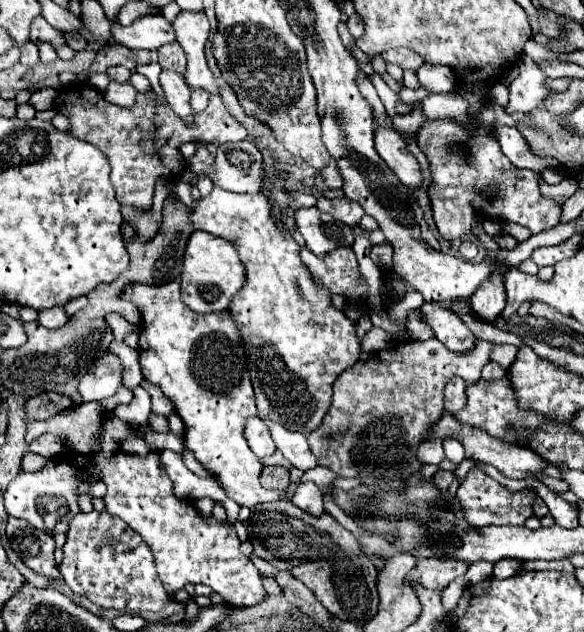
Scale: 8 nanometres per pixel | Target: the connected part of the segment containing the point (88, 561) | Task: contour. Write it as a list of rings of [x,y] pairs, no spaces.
[[[104,511],[78,513],[70,521],[62,551],[64,557],[58,563],[60,579],[72,591],[84,595],[100,609],[116,609],[122,613],[138,615],[144,611],[160,611],[170,601],[170,595],[164,591],[156,573],[150,547],[118,517],[110,517]]]

